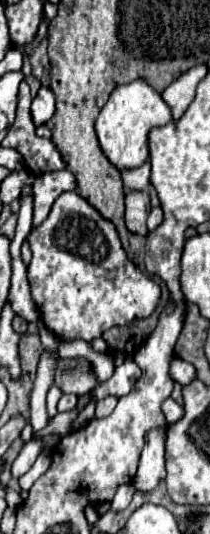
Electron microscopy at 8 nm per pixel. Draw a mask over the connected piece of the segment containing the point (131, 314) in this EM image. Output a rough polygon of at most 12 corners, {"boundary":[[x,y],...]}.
{"boundary":[[62,192],[28,236],[48,330],[90,342],[160,286],[112,222]]}

